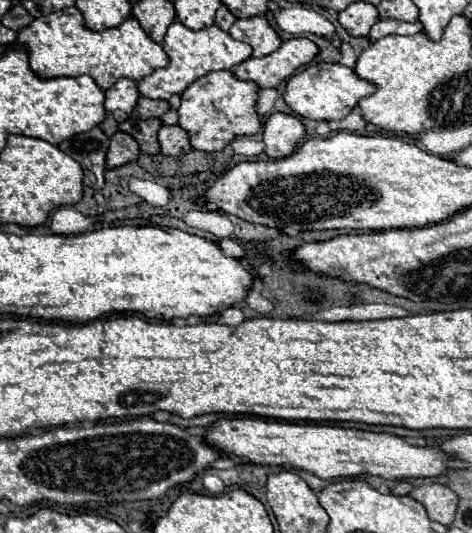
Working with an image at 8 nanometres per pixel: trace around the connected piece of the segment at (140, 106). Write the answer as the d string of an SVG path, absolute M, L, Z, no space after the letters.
M140 98L136 104L136 112L132 114L134 118L160 118L164 112L168 112L170 106L166 100L150 100L150 98Z

